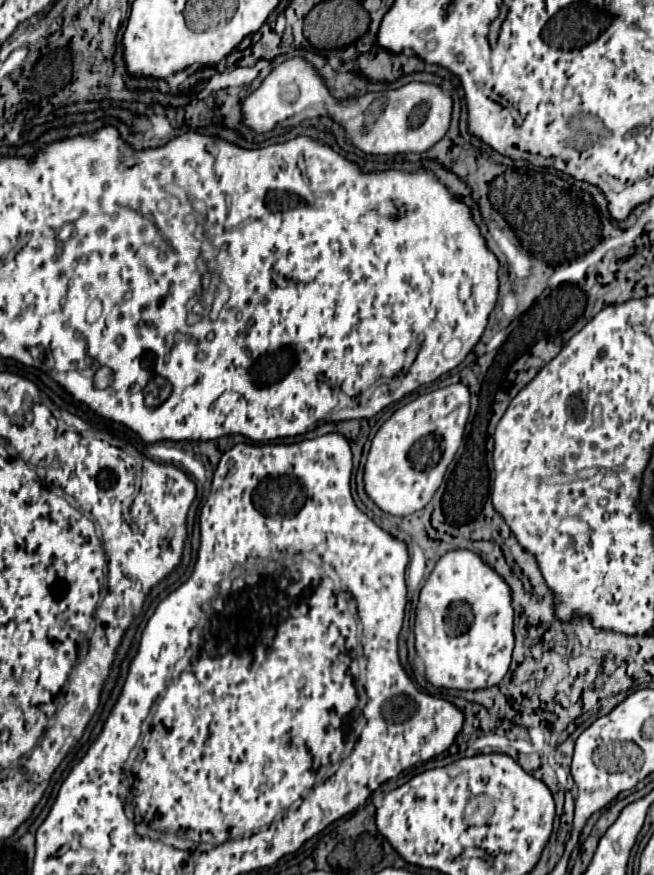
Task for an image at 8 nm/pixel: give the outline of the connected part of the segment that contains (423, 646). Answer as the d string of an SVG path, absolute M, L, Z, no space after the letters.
M470 550L444 554L422 586L416 606L416 654L424 660L424 678L436 688L482 690L496 686L510 668L512 622L508 584Z

